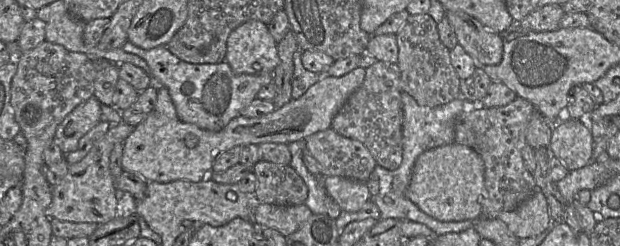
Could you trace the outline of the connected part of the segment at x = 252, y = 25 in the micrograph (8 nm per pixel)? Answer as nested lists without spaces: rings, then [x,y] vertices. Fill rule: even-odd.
[[[249,20],[228,36],[225,61],[236,74],[273,73],[279,63],[277,43],[266,24]]]

